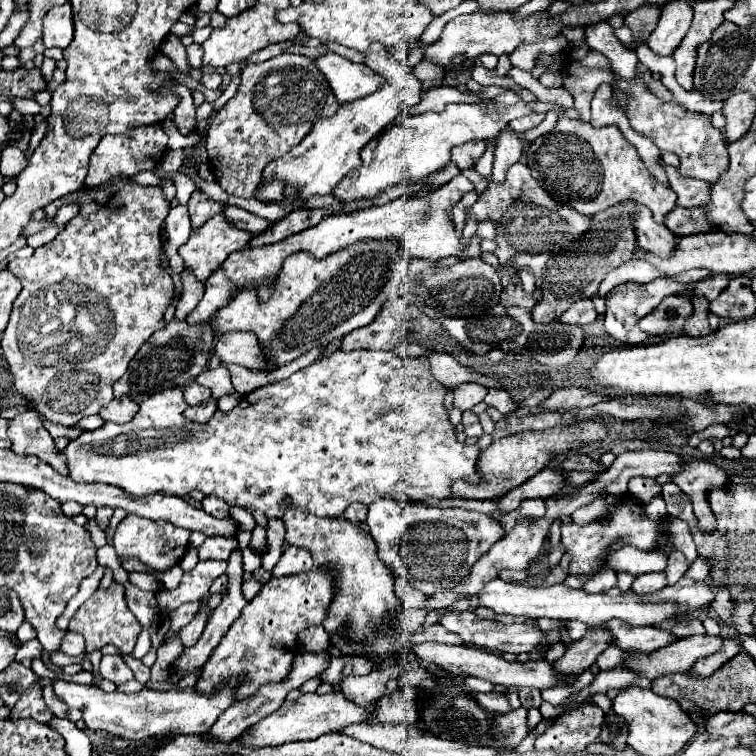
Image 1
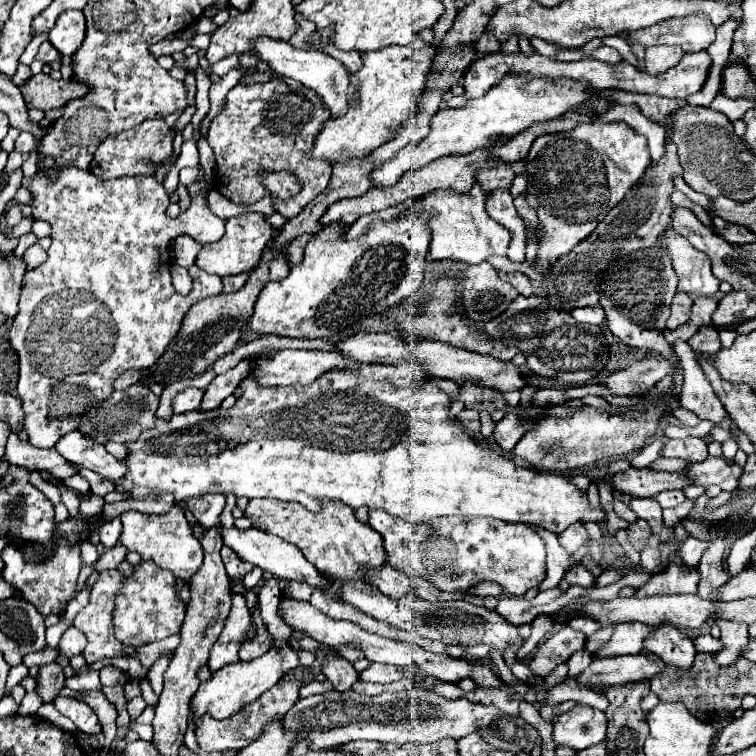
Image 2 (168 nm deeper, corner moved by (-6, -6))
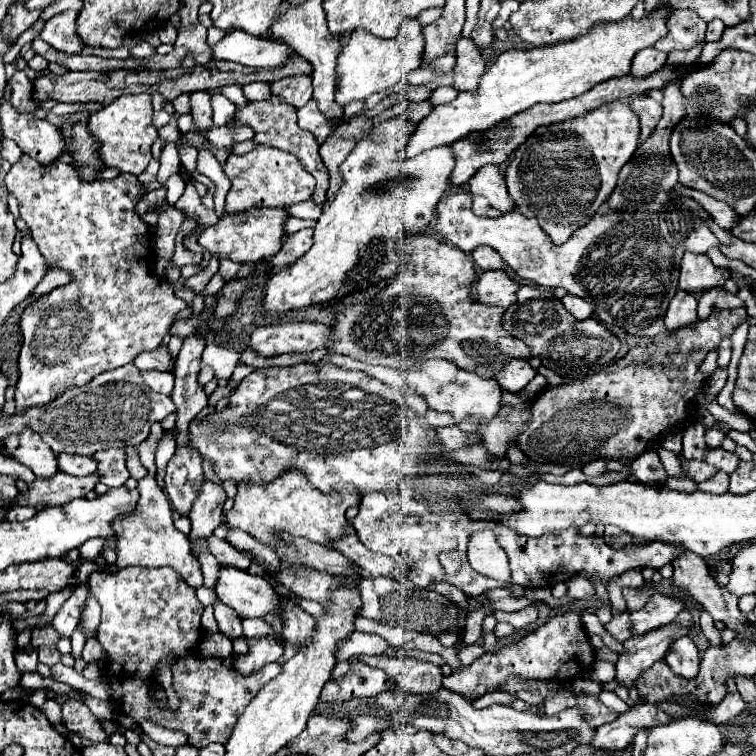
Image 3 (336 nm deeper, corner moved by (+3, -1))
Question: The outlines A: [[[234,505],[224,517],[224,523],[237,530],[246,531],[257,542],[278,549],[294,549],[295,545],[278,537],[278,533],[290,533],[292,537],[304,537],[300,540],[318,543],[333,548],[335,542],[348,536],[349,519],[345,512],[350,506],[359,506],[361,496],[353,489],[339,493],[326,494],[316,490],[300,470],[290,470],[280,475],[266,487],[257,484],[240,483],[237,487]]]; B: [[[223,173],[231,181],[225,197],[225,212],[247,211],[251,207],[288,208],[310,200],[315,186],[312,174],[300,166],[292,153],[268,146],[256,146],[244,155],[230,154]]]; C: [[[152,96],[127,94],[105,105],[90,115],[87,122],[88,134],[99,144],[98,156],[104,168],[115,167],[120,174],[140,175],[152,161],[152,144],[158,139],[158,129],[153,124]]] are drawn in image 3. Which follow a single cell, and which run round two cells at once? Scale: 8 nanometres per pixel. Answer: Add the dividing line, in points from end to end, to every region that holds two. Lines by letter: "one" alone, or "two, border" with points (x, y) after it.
A: one
B: one
C: one

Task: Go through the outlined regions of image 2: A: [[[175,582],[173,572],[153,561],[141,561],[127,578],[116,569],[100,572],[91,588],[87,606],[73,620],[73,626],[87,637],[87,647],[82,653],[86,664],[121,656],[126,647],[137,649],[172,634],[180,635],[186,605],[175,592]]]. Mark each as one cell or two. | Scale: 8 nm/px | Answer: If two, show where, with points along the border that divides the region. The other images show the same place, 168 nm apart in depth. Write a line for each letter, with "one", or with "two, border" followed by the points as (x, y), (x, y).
A: two, border (126, 578), (114, 595), (114, 607), (112, 610), (114, 635), (126, 646)

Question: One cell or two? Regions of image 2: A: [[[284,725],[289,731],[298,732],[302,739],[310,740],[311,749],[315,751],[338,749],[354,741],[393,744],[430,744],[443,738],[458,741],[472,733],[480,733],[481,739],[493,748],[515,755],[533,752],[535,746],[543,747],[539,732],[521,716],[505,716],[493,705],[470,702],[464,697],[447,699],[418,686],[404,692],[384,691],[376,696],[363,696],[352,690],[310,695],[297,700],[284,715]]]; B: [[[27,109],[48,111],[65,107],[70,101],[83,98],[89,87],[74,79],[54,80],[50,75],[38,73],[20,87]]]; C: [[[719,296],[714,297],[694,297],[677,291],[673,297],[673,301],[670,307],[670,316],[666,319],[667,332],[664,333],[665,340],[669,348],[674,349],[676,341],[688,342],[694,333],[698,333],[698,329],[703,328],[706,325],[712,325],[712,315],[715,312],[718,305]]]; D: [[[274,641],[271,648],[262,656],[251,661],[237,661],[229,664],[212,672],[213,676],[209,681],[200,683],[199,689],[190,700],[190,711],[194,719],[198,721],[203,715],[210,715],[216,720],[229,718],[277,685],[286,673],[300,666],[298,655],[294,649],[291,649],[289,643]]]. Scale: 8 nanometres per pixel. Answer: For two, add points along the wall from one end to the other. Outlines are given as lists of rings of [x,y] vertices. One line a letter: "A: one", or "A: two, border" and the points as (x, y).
A: one
B: one
C: two, border (693, 298), (687, 321), (679, 327), (667, 331)
D: one

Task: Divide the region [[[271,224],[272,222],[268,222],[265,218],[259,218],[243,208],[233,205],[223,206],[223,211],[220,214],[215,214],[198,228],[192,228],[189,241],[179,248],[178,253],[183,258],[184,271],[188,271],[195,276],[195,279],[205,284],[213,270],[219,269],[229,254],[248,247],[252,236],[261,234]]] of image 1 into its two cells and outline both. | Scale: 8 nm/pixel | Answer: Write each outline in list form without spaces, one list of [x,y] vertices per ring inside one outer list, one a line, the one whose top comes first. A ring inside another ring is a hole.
[[[233,205],[223,206],[221,215],[227,219],[227,222],[232,224],[232,226],[245,230],[246,232],[251,232],[251,234],[254,235],[261,234],[272,224],[272,222],[268,222],[265,218],[259,218],[259,216],[255,216],[254,213],[247,212],[247,210]]]
[[[221,213],[215,214],[215,216],[205,221],[202,226],[192,228],[189,241],[179,248],[178,253],[183,258],[184,271],[188,271],[195,276],[195,279],[205,284],[209,277],[211,277],[213,270],[219,269],[219,266],[223,265],[229,254],[248,247],[253,235],[251,232],[232,226]]]

